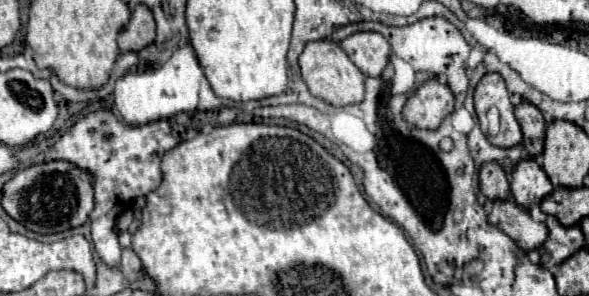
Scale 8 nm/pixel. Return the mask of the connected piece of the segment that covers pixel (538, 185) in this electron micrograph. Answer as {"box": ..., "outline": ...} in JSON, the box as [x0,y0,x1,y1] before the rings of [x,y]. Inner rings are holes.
{"box":[510,157,554,209],"outline":[[[526,157],[514,167],[510,175],[510,189],[514,201],[528,209],[532,205],[538,205],[546,195],[550,195],[554,185],[544,169],[536,163],[536,159]]]}

